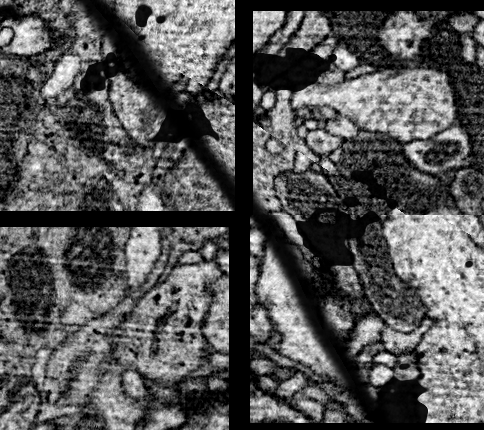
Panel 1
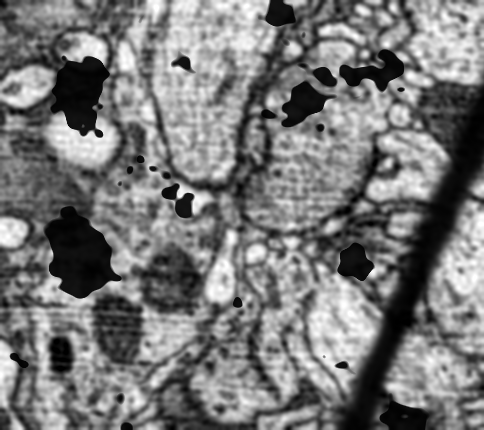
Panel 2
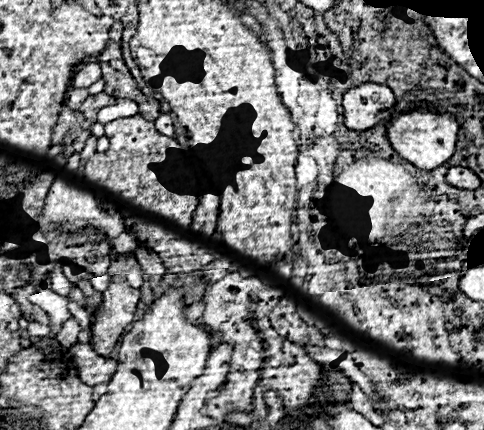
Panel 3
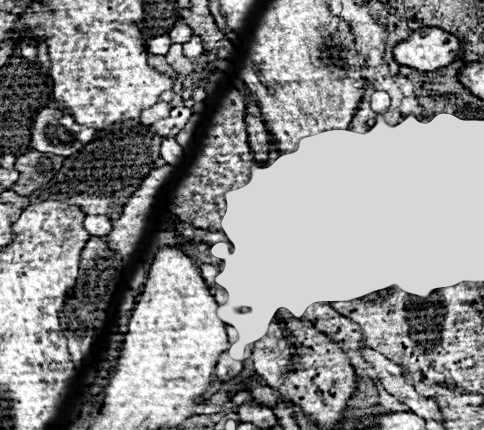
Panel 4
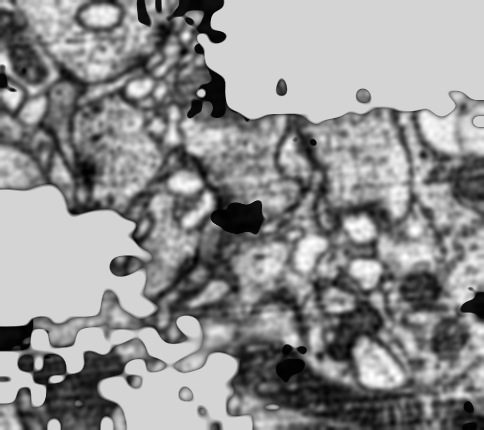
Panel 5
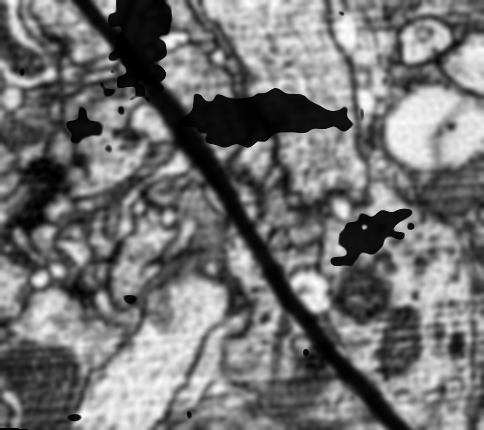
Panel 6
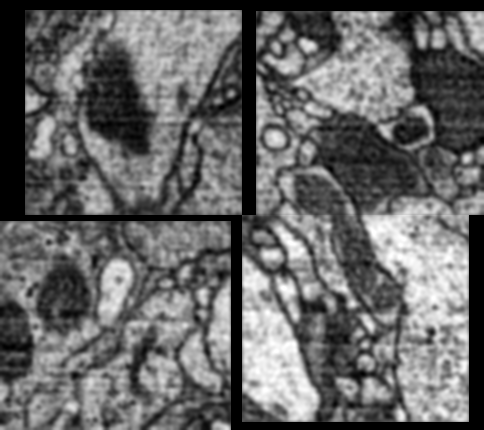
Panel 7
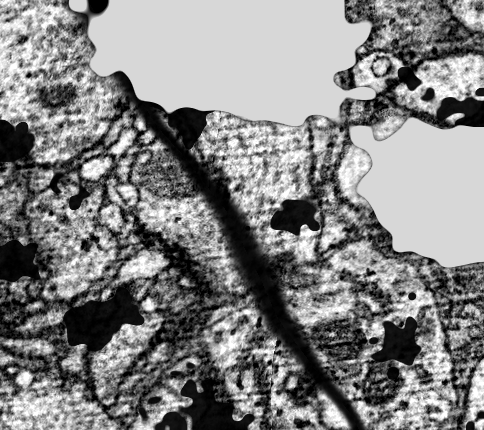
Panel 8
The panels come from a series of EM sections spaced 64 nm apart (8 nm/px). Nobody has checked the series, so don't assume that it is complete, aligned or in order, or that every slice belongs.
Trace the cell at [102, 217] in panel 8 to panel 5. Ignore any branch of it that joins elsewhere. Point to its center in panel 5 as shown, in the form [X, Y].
[157, 127]

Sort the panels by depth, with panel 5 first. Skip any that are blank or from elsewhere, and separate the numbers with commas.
5, 8, 6, 3, 2, 4, 7, 1

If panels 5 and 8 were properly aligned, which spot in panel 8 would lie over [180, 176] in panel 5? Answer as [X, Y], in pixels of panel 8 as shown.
[139, 257]

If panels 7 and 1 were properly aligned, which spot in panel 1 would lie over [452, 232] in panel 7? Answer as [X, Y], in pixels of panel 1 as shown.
[478, 250]

